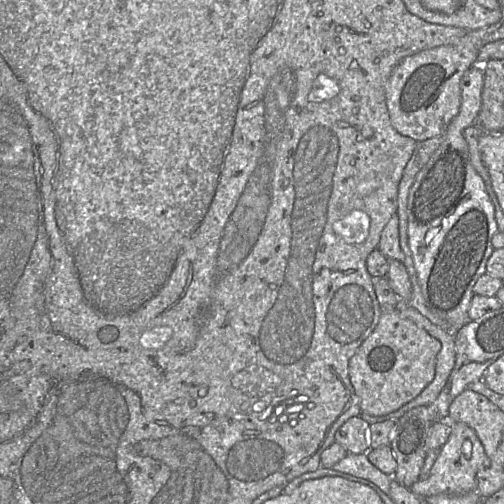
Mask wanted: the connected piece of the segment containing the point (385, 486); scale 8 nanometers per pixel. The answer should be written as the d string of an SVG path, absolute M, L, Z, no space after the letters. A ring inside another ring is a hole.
M348 453L342 460L333 466L334 470L369 480L389 495L390 483L393 477L376 468L366 454Z

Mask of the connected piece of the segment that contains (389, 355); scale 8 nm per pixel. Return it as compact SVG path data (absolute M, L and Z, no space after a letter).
M398 310L383 311L374 330L349 360L349 379L359 398L361 412L371 416L387 415L415 399L434 379L440 349L441 343L436 338L402 316Z

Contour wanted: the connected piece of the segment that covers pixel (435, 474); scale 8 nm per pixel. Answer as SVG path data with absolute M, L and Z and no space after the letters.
M451 423L450 436L439 450L428 478L419 479L409 489L420 498L438 494L464 494L476 490L477 473L489 465L490 459L475 431L464 423Z

